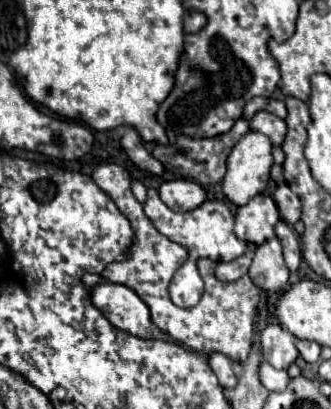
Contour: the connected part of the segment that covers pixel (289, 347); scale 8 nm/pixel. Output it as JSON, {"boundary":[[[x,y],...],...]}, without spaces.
{"boundary":[[[269,324],[261,332],[263,358],[271,366],[287,370],[299,356],[297,348],[295,348],[295,342],[297,342],[297,338],[293,334],[289,334],[289,330],[281,328],[279,324]]]}

